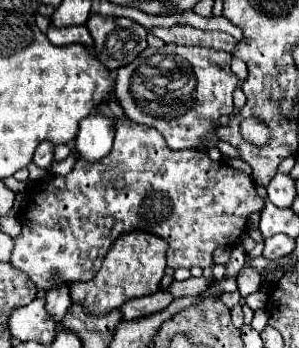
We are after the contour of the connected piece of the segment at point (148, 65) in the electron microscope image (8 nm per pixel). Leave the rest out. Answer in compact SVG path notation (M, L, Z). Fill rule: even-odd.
M165 44L161 48L147 48L137 60L117 70L115 98L125 112L125 118L155 128L171 150L183 148L217 148L217 120L233 112L231 94L239 86L239 79L231 72L231 54L201 46L179 46Z

